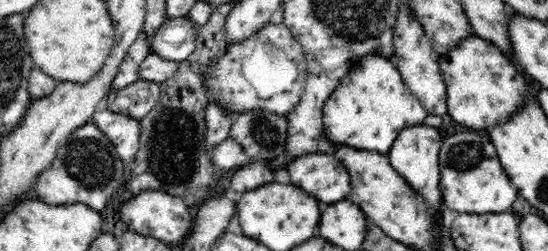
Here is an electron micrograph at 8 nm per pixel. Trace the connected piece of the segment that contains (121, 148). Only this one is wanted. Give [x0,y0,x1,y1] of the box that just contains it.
[91,109,140,165]

